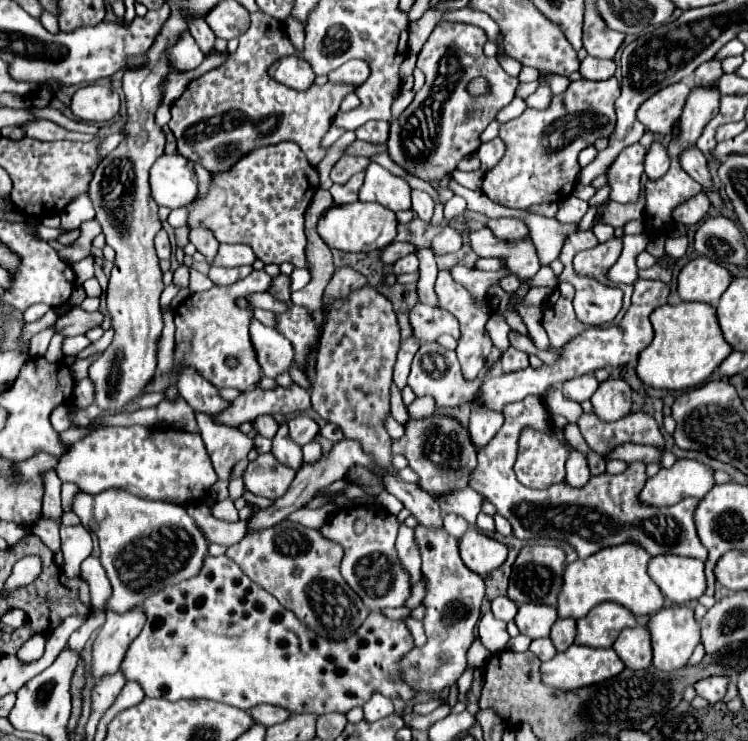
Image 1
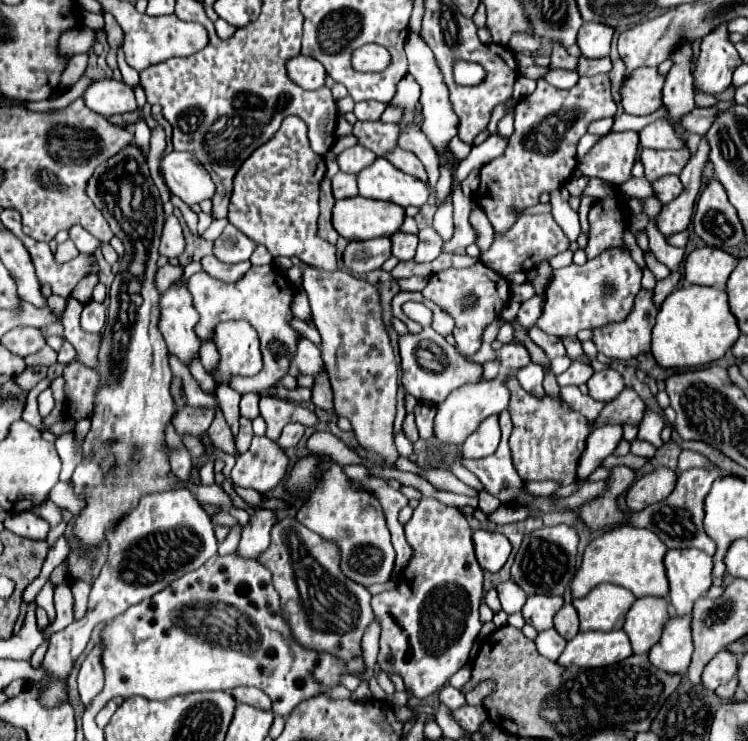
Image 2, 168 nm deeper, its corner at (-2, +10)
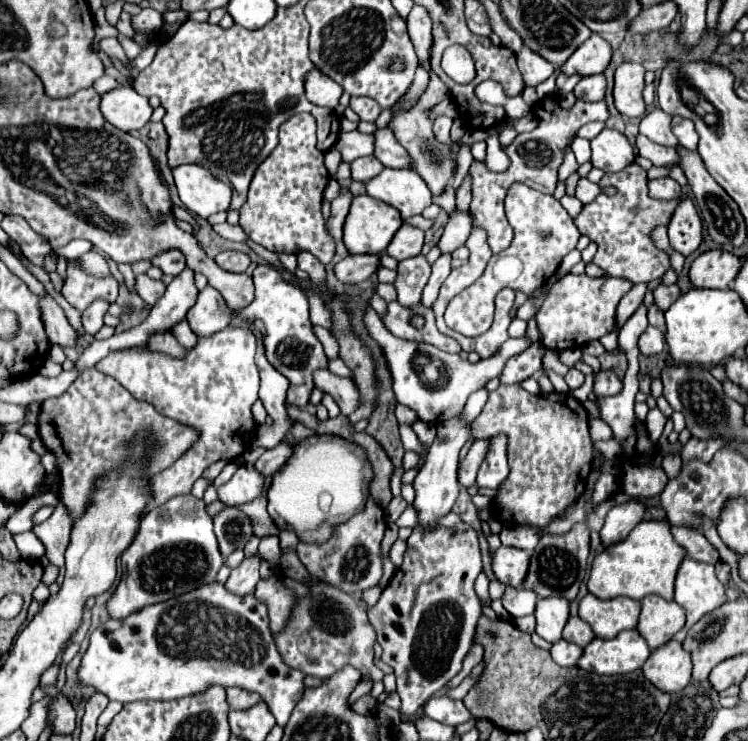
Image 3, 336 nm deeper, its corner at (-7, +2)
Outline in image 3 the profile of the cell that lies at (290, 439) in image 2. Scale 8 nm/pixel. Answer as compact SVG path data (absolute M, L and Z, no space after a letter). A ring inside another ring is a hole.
M283 441L277 447L267 449L261 455L261 459L255 463L255 467L257 467L257 471L261 471L263 477L271 477L273 473L277 473L285 465L285 461L289 459L289 455L291 455L291 443Z

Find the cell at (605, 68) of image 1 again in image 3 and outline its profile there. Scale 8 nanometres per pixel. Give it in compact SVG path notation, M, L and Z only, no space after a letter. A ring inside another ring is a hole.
M591 75L581 79L573 89L577 99L583 101L601 101L605 95L605 77L603 75Z

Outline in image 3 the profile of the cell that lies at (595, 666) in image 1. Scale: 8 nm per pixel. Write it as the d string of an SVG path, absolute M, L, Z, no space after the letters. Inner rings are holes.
M629 629L613 639L593 639L583 649L577 667L597 675L631 673L645 663L649 653L651 649L645 645L643 637L635 629Z

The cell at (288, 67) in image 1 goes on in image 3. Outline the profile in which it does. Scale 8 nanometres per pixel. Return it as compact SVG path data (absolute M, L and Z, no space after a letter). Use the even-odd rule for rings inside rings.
M311 69L307 73L305 91L307 91L307 99L313 105L331 107L331 109L335 109L339 105L339 97L343 95L341 85L337 85L331 77L325 77L319 69Z

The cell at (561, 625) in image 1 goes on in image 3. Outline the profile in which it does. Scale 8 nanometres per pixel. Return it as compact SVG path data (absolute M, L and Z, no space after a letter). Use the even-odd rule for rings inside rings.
M569 617L567 625L563 629L563 639L569 641L569 643L575 643L579 647L585 647L585 645L589 645L595 639L595 633L583 619Z

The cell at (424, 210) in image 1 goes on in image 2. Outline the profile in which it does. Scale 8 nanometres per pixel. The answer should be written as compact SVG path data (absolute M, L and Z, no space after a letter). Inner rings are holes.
M394 149L392 153L386 155L386 159L388 159L394 167L402 169L404 173L408 173L408 175L416 177L418 181L424 181L424 185L428 185L426 169L424 169L424 165L420 163L420 159L418 159L416 155L412 155L412 153L408 153L408 151L402 151L402 149Z

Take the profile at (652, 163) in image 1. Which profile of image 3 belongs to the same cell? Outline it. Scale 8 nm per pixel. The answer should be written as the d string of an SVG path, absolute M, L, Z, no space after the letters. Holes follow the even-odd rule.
M653 109L649 111L641 123L639 123L639 133L647 135L651 141L665 145L665 147L677 147L679 141L671 133L671 115L665 113L663 109Z

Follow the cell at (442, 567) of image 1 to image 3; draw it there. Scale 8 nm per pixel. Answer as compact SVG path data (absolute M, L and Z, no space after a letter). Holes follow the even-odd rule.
M459 523L453 529L437 527L431 531L415 527L407 539L403 565L369 611L369 623L383 647L381 659L393 667L397 677L403 717L415 715L431 695L459 673L481 615L481 603L473 589L481 569L477 533L471 525Z

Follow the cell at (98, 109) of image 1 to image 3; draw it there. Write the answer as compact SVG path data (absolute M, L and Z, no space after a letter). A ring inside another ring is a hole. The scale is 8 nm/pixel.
M119 85L117 89L103 95L101 101L103 117L121 131L143 129L153 113L149 101L135 93L129 85Z

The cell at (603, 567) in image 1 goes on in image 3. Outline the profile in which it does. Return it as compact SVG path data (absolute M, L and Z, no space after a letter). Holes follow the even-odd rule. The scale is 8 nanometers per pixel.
M641 521L625 541L597 555L587 583L589 593L597 595L599 599L613 599L617 595L643 599L649 593L657 593L669 601L673 599L677 569L685 557L687 553L673 539L671 525L667 521Z

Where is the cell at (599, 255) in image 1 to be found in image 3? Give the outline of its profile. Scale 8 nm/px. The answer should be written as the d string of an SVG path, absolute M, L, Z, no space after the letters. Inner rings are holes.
M565 275L561 281L553 285L549 297L545 299L543 307L535 315L541 343L553 351L565 349L581 349L585 343L607 335L615 325L615 309L621 297L633 287L627 279L617 277L601 277L591 279L587 275Z

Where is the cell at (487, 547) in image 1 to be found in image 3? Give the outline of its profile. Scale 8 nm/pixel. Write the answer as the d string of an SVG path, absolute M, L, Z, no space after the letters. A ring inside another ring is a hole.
M499 547L493 555L495 577L511 587L521 587L529 569L529 553L515 547Z

